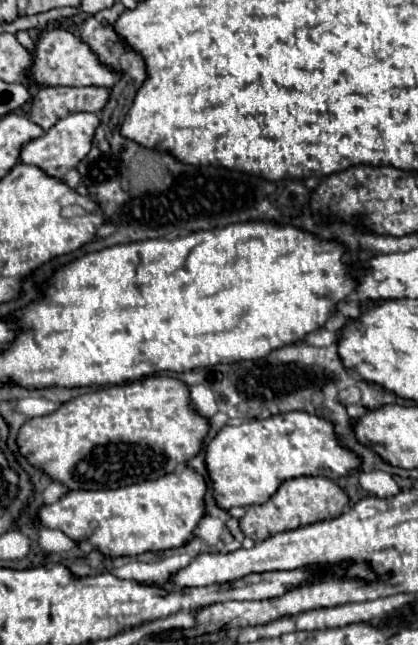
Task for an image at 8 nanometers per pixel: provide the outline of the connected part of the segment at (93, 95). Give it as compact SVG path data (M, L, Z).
M48 86L32 98L30 118L50 130L58 120L74 112L102 112L102 106L110 102L110 88L70 88L70 86Z

